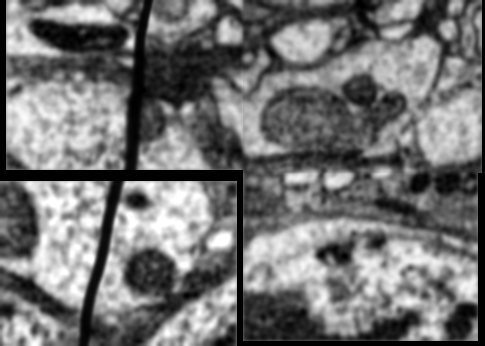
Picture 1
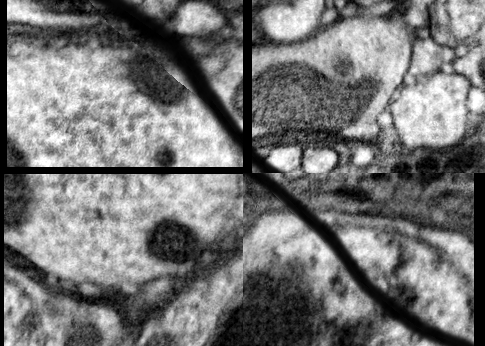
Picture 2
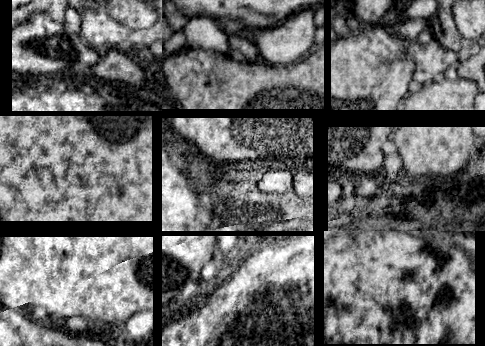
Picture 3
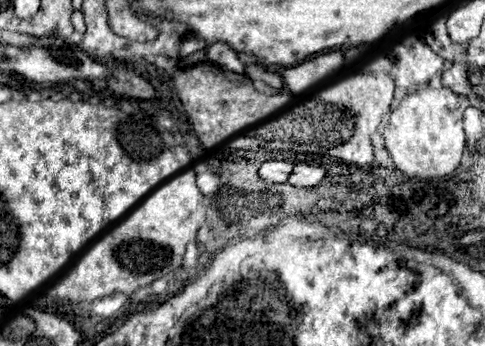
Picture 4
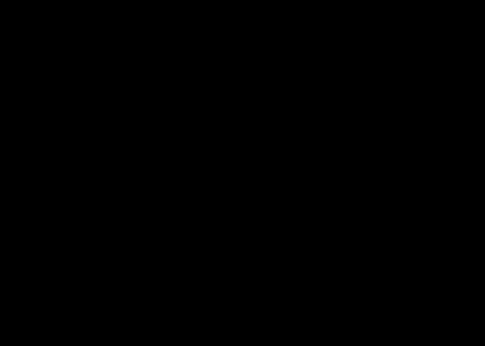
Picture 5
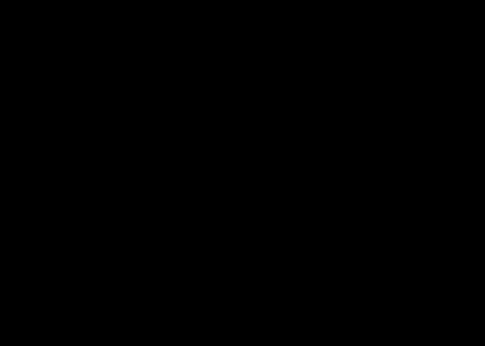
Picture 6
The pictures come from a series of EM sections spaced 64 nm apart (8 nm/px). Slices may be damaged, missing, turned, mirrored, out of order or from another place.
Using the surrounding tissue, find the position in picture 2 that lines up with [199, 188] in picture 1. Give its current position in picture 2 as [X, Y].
[224, 145]

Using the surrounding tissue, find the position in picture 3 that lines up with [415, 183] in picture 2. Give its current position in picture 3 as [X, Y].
[460, 204]

